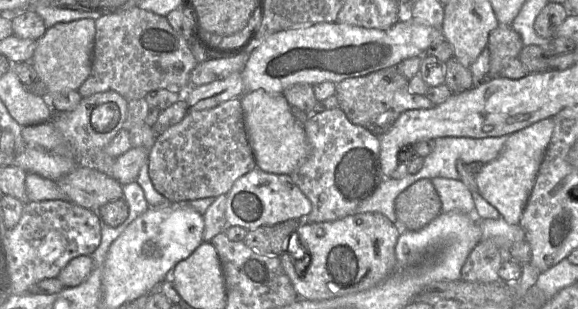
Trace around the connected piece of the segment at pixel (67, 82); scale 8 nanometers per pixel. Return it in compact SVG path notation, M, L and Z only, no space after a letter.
M79 19L53 25L36 41L31 63L37 78L45 84L49 94L78 90L88 78L92 67L95 32L94 19Z

